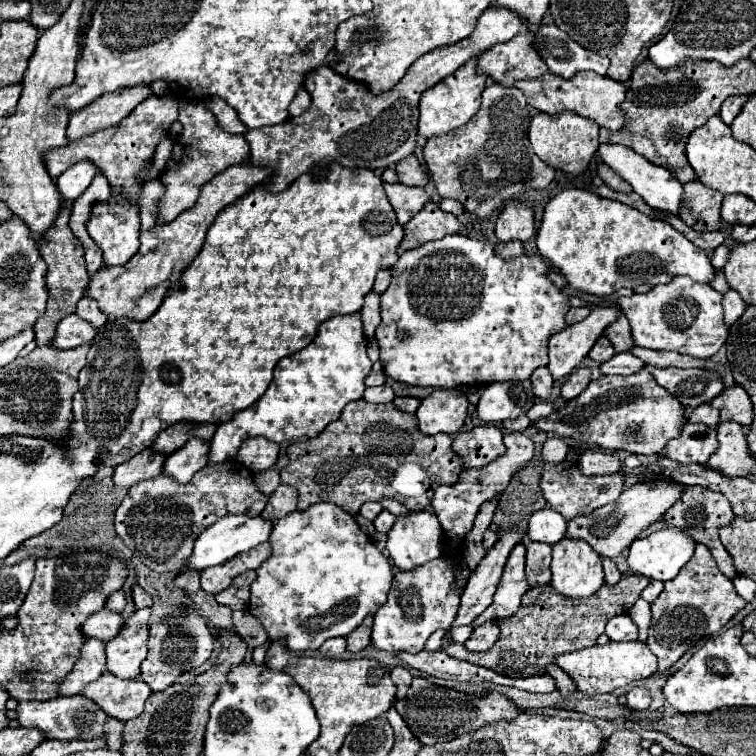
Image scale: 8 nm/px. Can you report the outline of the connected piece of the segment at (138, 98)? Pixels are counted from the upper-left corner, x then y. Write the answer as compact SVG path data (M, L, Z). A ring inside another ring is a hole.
M147 85L121 89L117 93L105 93L87 109L71 113L69 127L67 127L67 139L77 141L83 139L89 133L97 133L109 127L115 127L123 117L127 117L141 101L151 97L153 91Z

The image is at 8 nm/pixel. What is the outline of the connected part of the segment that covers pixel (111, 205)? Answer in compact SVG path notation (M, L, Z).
M113 193L107 203L95 205L93 215L87 221L87 231L103 251L105 265L125 265L139 249L139 211L123 195Z

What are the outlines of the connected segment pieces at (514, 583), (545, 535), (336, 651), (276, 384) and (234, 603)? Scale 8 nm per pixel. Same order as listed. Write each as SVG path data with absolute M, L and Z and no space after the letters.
M517 543L505 563L503 577L493 595L493 603L473 621L473 627L479 627L487 621L501 621L511 617L519 605L523 593L529 589L525 581L525 547Z
M541 509L531 515L529 527L527 527L527 537L531 541L541 541L555 545L565 537L567 521L553 509Z
M335 637L331 641L325 641L323 647L319 647L319 655L321 657L339 657L341 653L345 653L345 637Z
M359 313L355 315L343 315L343 317L331 317L325 323L321 323L315 339L311 345L301 349L299 353L291 357L283 357L279 365L275 367L275 377L271 385L267 387L265 395L251 405L251 409L239 411L231 421L221 423L211 439L211 449L209 449L209 463L207 465L217 465L227 459L235 459L239 445L249 439L249 437L267 437L269 441L283 443L283 441L295 441L295 439L309 439L319 435L331 421L337 421L343 407L349 401L357 401L363 397L365 391L365 379L371 373L371 359L367 357L367 339L363 335L363 325Z
M227 587L225 591L217 593L215 599L227 607L231 607L233 611L241 611L247 607L249 603L249 589L235 589L235 587Z

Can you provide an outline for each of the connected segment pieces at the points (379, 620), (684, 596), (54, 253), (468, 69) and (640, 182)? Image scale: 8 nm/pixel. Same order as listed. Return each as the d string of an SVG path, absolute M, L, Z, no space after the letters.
M435 559L425 563L409 573L397 573L393 577L393 585L389 591L387 603L375 613L371 641L377 649L383 651L407 651L419 653L425 647L429 635L439 627L449 627L457 615L459 593L453 585L453 569L445 563L445 559Z
M697 543L691 561L687 561L687 565L679 571L675 579L665 583L661 595L651 605L653 623L649 629L647 647L657 655L659 671L667 671L691 647L719 633L727 625L727 621L745 605L747 601L743 601L737 595L731 579L719 573L719 567L715 565L711 551L705 545Z
M61 207L61 213L59 217L55 219L53 227L47 231L47 237L39 243L39 251L41 251L41 257L43 261L47 263L47 291L49 291L49 299L47 299L47 311L45 315L35 323L35 343L39 347L45 347L45 345L51 345L53 337L55 337L55 329L57 329L57 323L75 313L75 307L77 307L77 301L85 295L87 291L87 285L89 285L89 273L87 273L87 267L85 267L85 257L83 257L83 247L81 247L81 241L71 233L67 221L69 221L69 207Z
M469 59L463 67L459 67L455 73L451 73L441 83L437 83L435 87L427 89L421 95L421 103L419 103L419 111L421 111L419 135L421 137L429 139L429 137L447 135L453 129L465 125L479 111L481 93L487 87L487 77L475 73L475 63L477 63L477 59Z
M601 143L599 145L599 157L603 159L603 163L611 165L611 169L615 169L619 173L619 177L623 177L633 187L633 191L645 199L647 205L651 205L653 209L677 213L679 203L683 199L683 185L671 175L669 169L663 169L659 165L651 165L651 161L647 161L645 157L639 157L637 153L633 153L633 149L627 149L625 145Z

